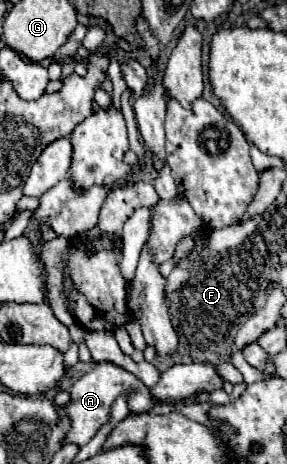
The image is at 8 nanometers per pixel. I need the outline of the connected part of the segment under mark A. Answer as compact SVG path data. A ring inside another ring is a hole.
M98 363L94 367L94 371L86 373L82 379L78 379L70 389L70 401L66 405L58 407L58 417L70 419L70 429L64 435L62 443L76 443L78 447L86 445L96 435L96 431L108 423L110 413L112 413L112 403L126 391L130 391L126 399L128 399L128 411L132 415L148 413L156 403L160 403L158 399L154 399L150 395L150 389L144 387L144 383L136 375L116 367L112 363ZM130 389L136 389L136 391L130 391Z

